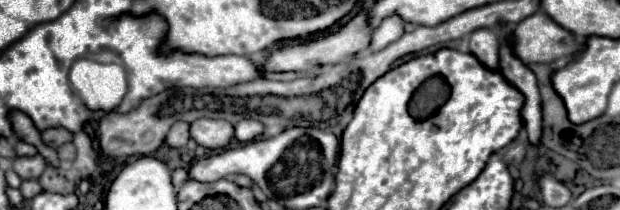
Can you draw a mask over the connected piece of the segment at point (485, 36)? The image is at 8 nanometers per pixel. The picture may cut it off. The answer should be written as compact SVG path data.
M478 28L470 34L468 50L488 68L498 68L498 38L490 28Z

